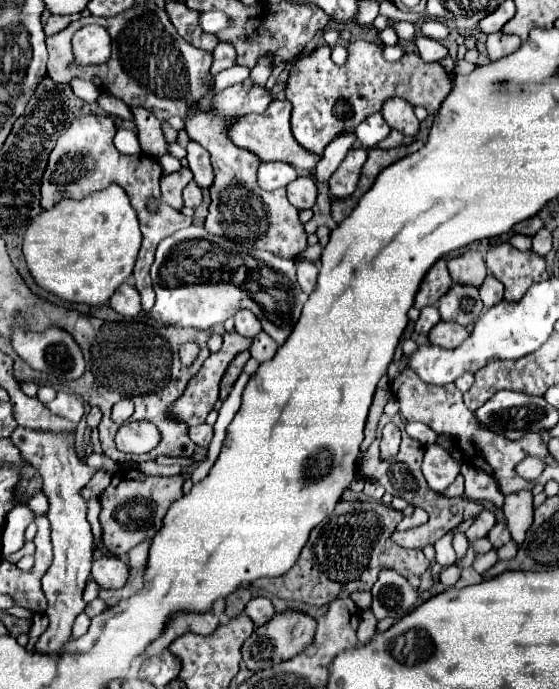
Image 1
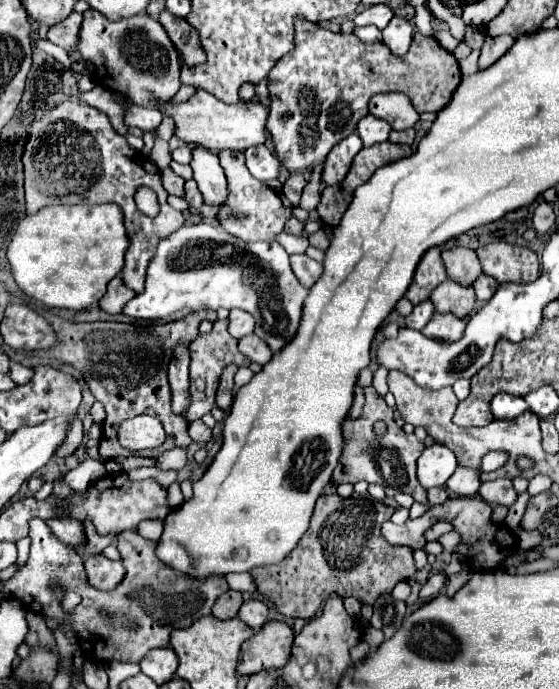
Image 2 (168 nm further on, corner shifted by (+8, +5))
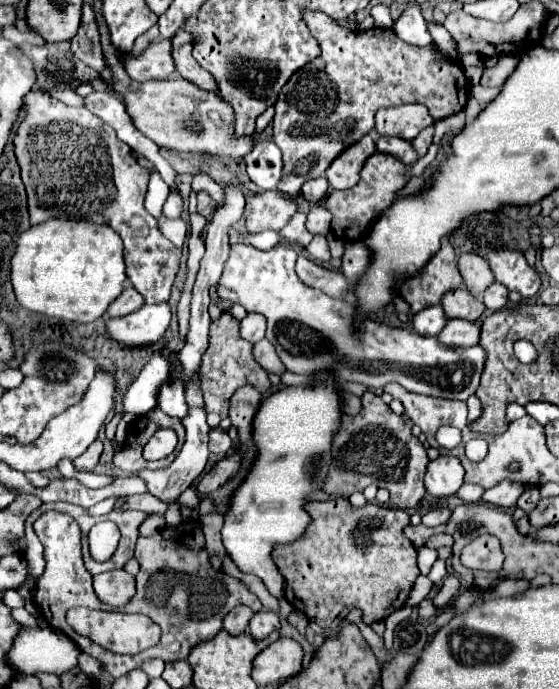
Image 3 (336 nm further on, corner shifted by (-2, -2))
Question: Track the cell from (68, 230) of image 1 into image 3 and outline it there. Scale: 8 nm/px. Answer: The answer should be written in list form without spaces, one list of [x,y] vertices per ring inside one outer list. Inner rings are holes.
[[[72,219],[44,221],[20,235],[10,261],[10,281],[24,309],[62,321],[92,323],[124,289],[122,239],[108,225]]]

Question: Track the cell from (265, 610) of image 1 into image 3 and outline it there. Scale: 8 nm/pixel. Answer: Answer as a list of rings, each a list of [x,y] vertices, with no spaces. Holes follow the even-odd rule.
[[[260,611],[250,619],[250,635],[254,639],[266,639],[272,631],[280,629],[280,619],[272,611]]]

